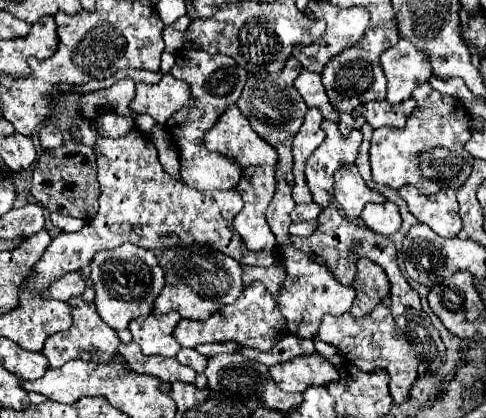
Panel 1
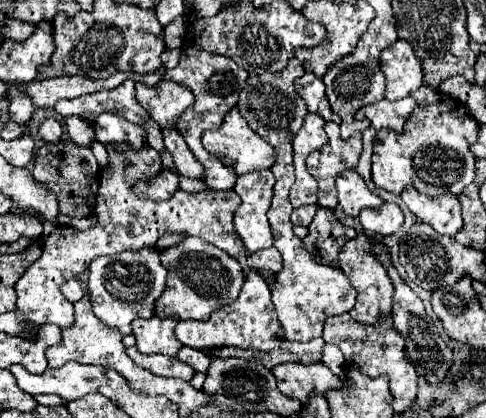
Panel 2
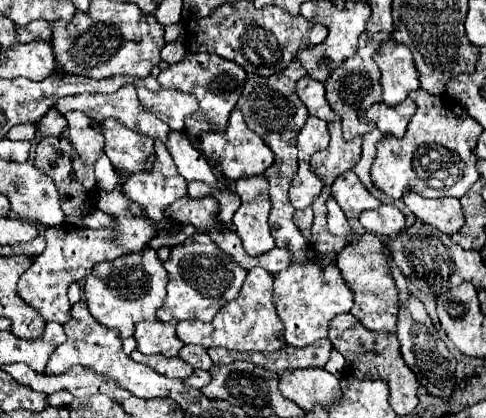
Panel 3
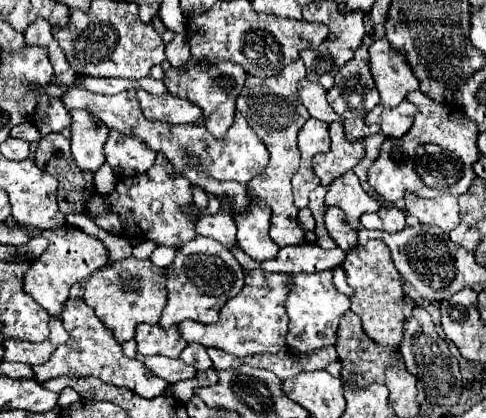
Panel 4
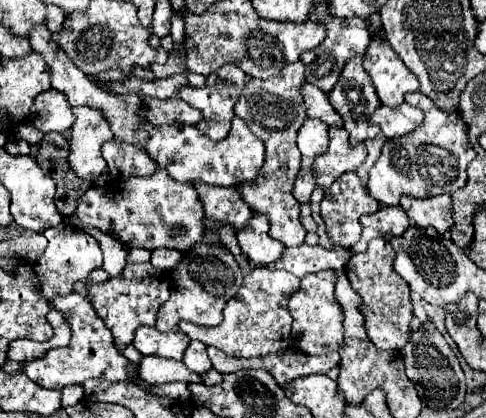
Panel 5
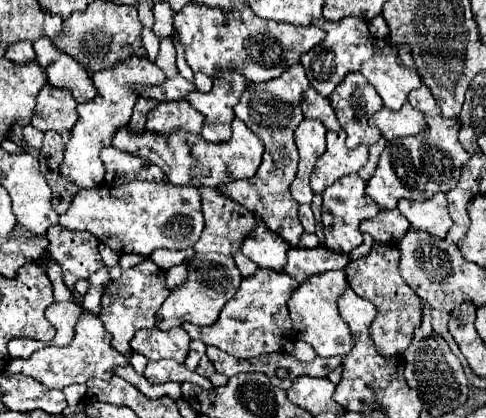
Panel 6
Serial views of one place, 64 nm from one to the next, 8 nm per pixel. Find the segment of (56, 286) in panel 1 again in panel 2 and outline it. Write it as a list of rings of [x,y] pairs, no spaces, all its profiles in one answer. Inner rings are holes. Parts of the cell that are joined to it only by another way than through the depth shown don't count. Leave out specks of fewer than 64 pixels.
[[[73,278],[65,283],[63,283],[60,287],[60,291],[63,294],[63,296],[72,304],[80,298],[84,296],[84,288],[82,288],[82,284],[79,280]]]

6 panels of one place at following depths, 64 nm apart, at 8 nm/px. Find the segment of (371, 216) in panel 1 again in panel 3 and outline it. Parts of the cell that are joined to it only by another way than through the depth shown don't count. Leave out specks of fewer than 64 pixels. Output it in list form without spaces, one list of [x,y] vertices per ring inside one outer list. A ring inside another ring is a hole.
[[[380,206],[376,210],[368,210],[360,214],[360,224],[366,232],[378,236],[396,236],[404,230],[404,214],[396,206]]]

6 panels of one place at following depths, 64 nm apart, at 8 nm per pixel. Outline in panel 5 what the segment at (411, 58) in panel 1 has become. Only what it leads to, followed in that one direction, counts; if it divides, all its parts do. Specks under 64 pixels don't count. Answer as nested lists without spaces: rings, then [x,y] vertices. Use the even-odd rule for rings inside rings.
[[[382,36],[370,42],[364,68],[370,74],[384,106],[394,108],[404,102],[404,94],[418,90],[416,76],[404,66],[396,52],[392,52],[392,46]]]

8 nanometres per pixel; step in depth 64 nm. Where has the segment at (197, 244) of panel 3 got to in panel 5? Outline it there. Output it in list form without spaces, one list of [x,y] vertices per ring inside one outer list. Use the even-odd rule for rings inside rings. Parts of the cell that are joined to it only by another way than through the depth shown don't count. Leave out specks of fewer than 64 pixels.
[[[198,242],[198,246],[184,252],[184,258],[178,262],[178,266],[172,268],[170,278],[170,298],[164,302],[164,306],[158,312],[156,328],[170,330],[182,320],[202,324],[202,326],[216,326],[222,320],[222,308],[224,304],[236,296],[238,288],[242,286],[242,270],[230,250],[222,244],[204,244]]]

